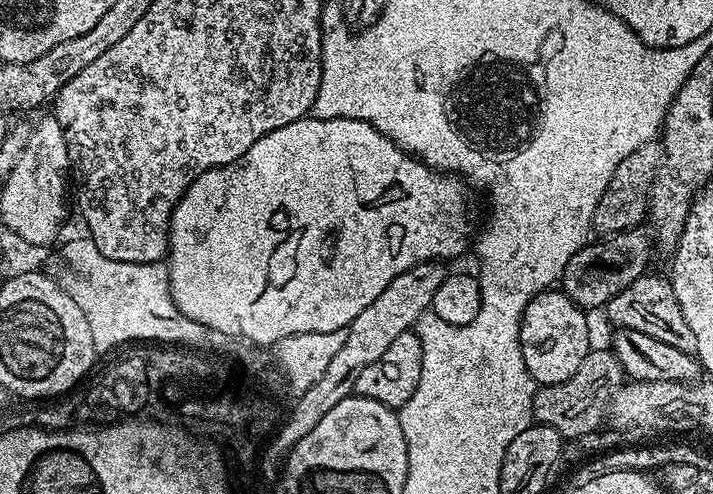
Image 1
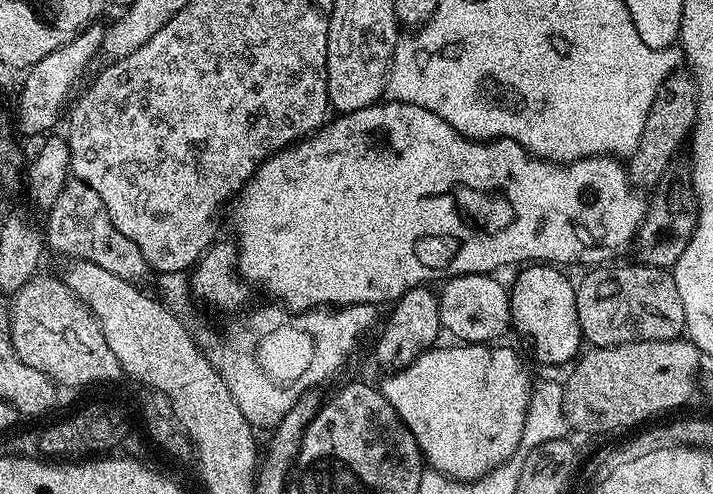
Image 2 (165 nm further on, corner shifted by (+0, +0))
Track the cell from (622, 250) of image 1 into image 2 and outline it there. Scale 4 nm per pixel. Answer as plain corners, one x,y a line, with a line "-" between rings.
675,170
666,171
652,194
652,200
650,196
646,204
644,221
636,232
635,259
655,268
671,270
676,267
678,258
682,258
682,250
686,250
686,242
690,242
696,225
696,195
692,189
691,175
679,176

